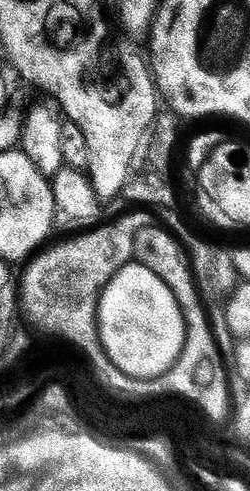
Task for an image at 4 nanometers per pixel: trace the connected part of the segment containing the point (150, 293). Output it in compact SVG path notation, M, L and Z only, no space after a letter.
M132 264L121 268L103 289L103 297L99 300L99 337L113 364L117 364L119 371L128 378L160 378L174 368L181 356L187 339L187 325L183 322L183 309L167 285L149 268Z

